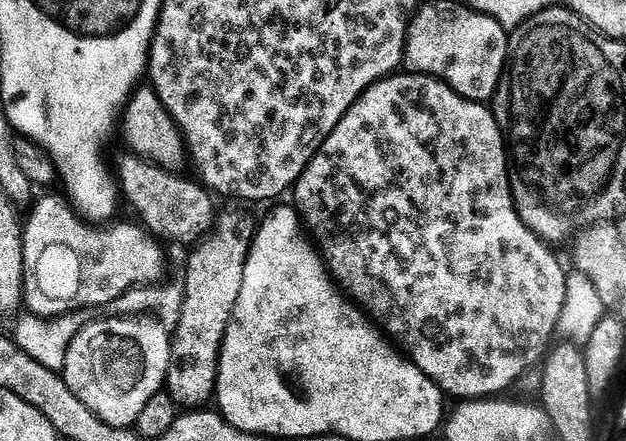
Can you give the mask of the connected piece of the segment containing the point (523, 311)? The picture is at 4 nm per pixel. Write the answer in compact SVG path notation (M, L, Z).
M397 73L382 79L369 87L364 96L345 113L334 133L330 133L328 140L321 145L320 152L308 162L294 188L294 206L302 216L303 226L314 240L324 266L341 292L363 308L393 340L396 338L399 350L411 363L426 373L426 377L430 377L430 381L434 381L445 396L452 398L453 395L456 401L499 396L507 392L504 391L507 387L514 386L536 362L537 366L545 358L553 342L552 334L556 327L561 326L568 285L566 270L548 248L549 244L525 225L521 212L517 210L506 135L488 109L485 104L463 99L447 83L431 75Z

